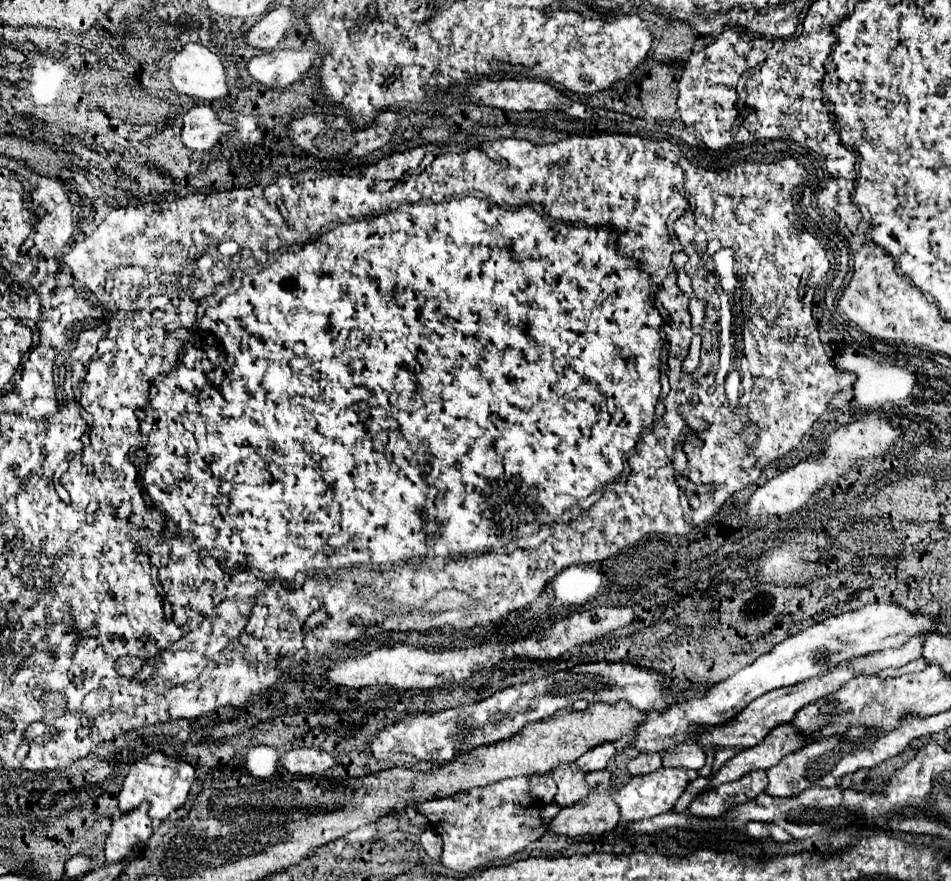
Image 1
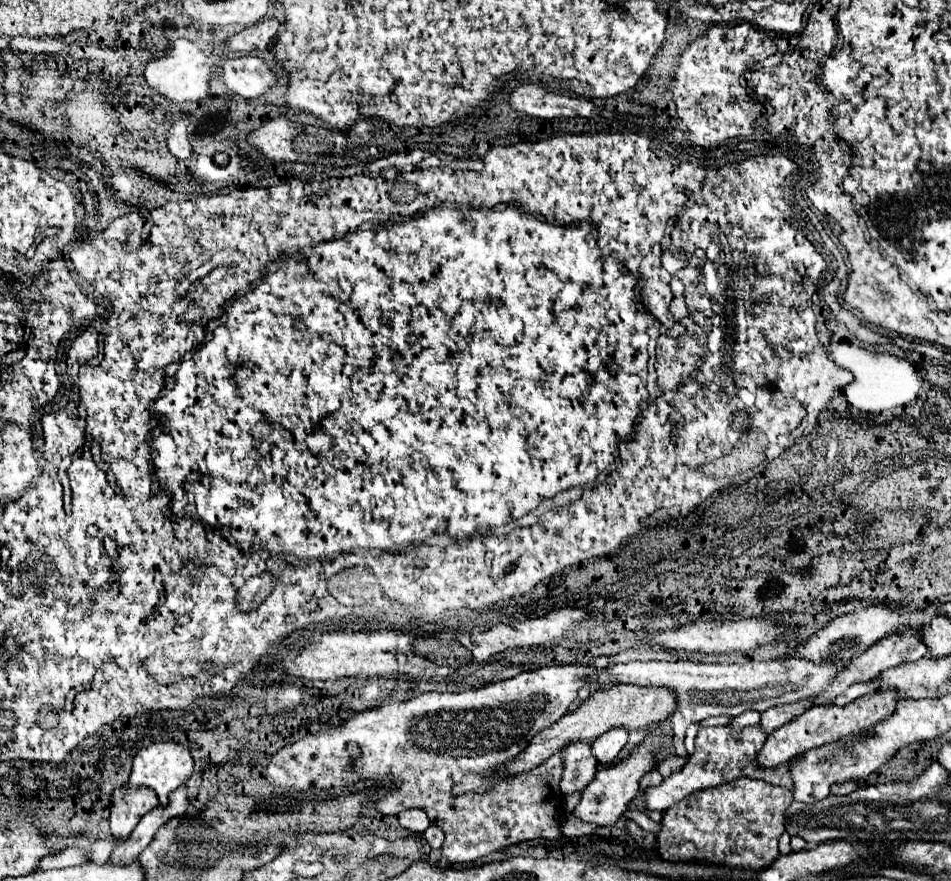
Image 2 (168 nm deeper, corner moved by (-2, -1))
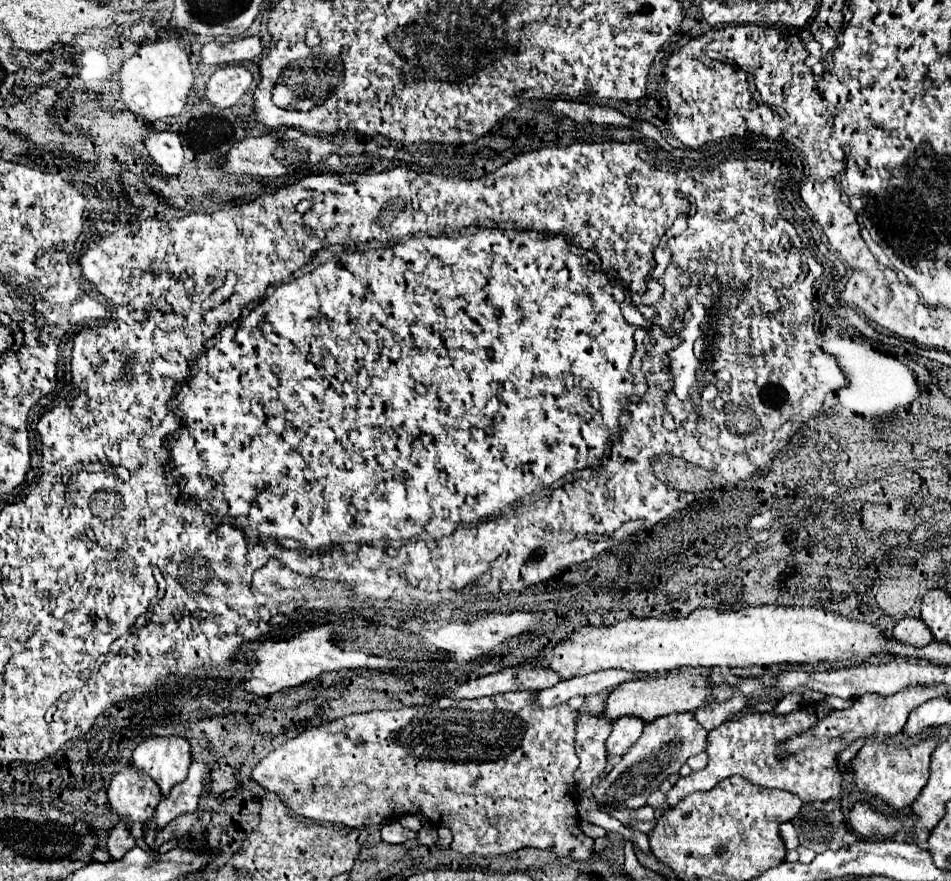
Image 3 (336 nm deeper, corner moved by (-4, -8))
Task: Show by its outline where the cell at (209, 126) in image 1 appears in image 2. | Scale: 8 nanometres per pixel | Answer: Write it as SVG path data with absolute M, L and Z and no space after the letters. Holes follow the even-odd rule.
M182 115L182 119L178 121L178 125L174 125L168 131L168 149L178 157L178 159L188 159L192 157L192 143L188 139L186 127L190 123L190 115Z

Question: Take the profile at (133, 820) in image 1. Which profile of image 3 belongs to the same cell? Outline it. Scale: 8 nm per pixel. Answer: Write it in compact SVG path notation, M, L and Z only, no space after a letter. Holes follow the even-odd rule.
M130 764L112 776L108 784L108 800L114 812L146 822L154 814L162 794L158 784L146 772L140 772Z

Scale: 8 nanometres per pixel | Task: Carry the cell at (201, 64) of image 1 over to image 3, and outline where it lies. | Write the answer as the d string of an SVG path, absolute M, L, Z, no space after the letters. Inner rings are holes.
M162 40L142 46L130 60L124 62L122 70L118 72L122 104L136 116L150 122L162 120L166 116L178 116L186 106L192 82L194 74L188 54L174 40Z

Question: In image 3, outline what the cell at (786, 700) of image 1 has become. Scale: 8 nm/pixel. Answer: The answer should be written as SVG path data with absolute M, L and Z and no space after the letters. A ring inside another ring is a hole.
M908 616L894 626L892 634L896 636L896 640L904 640L904 644L928 644L934 638L920 618L908 618Z

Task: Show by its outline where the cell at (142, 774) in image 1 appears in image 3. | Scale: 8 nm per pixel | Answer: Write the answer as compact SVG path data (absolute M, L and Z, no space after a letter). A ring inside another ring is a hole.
M150 736L134 750L134 766L148 772L168 796L170 788L188 776L190 744L182 736Z

